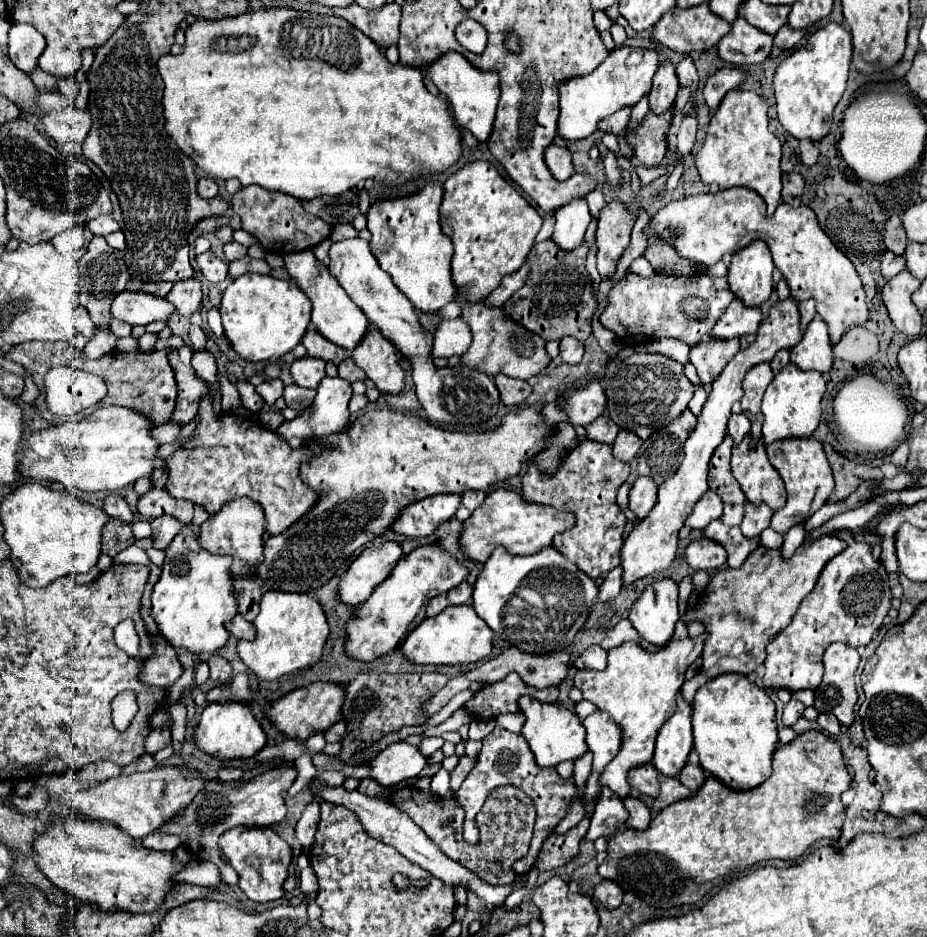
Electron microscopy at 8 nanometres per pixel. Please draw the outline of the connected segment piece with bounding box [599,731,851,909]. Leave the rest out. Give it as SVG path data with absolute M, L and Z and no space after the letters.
M807 731L775 751L773 775L759 787L749 791L735 791L717 779L707 779L693 797L677 801L657 813L647 829L619 831L609 839L609 851L599 867L599 875L603 879L617 881L625 893L633 893L653 907L669 909L697 903L715 887L713 881L727 877L729 873L737 871L737 867L739 871L745 871L759 861L797 859L819 839L827 837L837 841L845 819L841 793L847 791L849 785L851 777L843 763L841 745L819 731Z

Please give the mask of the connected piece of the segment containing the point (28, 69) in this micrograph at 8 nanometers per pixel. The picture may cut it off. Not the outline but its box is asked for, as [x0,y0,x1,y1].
[9,23,45,75]

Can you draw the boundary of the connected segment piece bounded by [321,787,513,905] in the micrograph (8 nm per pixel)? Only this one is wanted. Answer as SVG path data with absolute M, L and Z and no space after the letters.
M325 787L325 789L321 789L321 799L327 801L327 803L333 803L333 805L343 805L343 807L347 807L349 811L353 811L353 813L359 817L359 821L363 823L365 831L367 831L373 839L379 839L379 841L383 841L383 843L395 847L395 849L397 849L403 857L407 857L411 863L421 865L421 867L427 869L433 877L437 877L437 879L441 879L441 881L445 881L445 883L453 883L453 885L463 883L463 885L467 885L467 887L473 889L473 893L479 895L487 905L503 905L505 899L507 899L507 895L513 891L511 885L505 885L505 887L491 887L491 885L483 883L475 873L467 871L461 863L449 859L449 857L423 833L423 829L419 829L419 827L409 819L409 815L407 815L407 813L401 813L391 801L371 799L371 797L367 797L367 795L359 793L359 791L347 791L345 787L333 787L333 789Z

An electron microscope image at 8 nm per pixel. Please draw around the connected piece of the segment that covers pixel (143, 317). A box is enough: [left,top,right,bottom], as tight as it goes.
[111,291,175,325]

